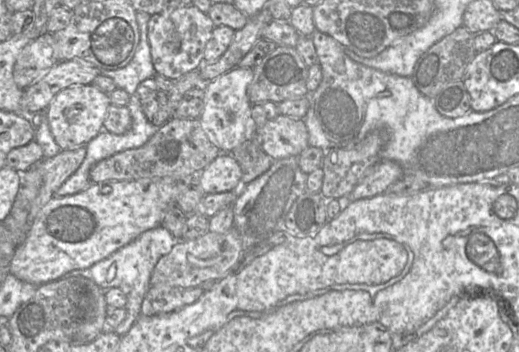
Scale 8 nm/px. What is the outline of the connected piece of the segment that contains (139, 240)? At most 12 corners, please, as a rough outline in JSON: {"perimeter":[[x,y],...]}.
{"perimeter":[[158,226],[89,268],[63,278],[86,278],[127,297],[126,334],[159,259],[177,243]]}

